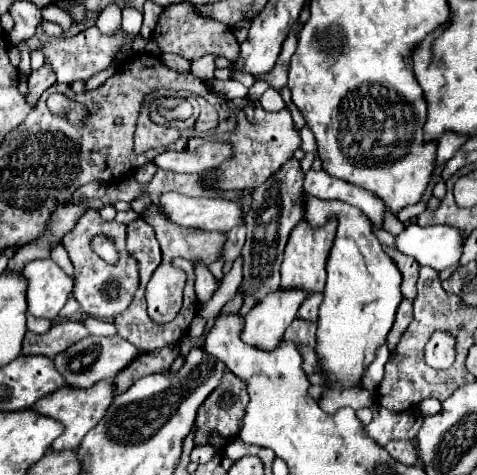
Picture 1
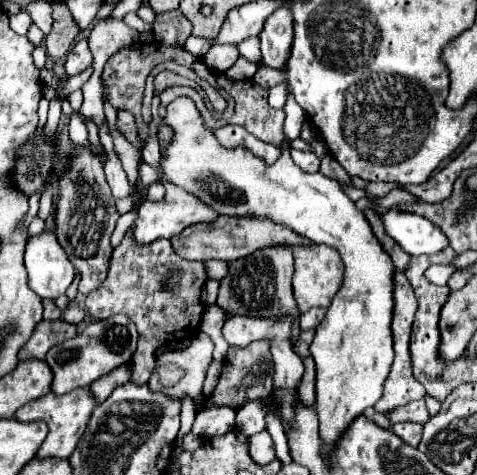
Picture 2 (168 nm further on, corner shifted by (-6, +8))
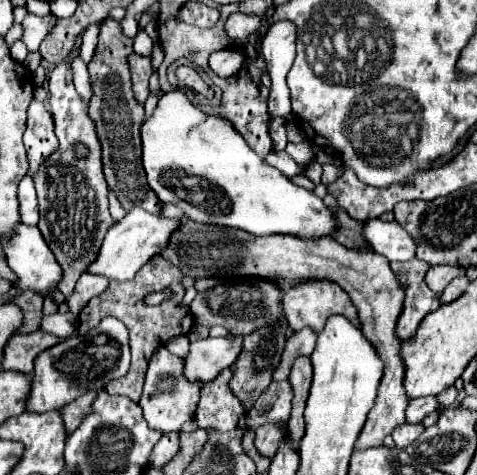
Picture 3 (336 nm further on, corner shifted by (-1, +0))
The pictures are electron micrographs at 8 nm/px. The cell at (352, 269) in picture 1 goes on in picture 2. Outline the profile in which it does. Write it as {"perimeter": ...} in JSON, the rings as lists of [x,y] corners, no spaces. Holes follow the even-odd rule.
{"perimeter":[[[176,98],[166,108],[166,126],[172,128],[170,144],[166,146],[166,154],[160,158],[158,166],[150,166],[142,161],[140,172],[140,184],[154,184],[160,182],[160,174],[172,182],[174,186],[184,188],[186,192],[194,194],[198,200],[214,208],[220,216],[252,216],[252,218],[268,218],[274,224],[282,224],[298,232],[300,236],[306,236],[310,242],[320,242],[326,246],[332,246],[338,250],[346,274],[344,284],[334,296],[332,306],[328,308],[322,324],[316,328],[314,342],[310,344],[310,354],[316,362],[316,412],[318,412],[318,434],[322,438],[322,456],[330,454],[336,442],[342,438],[346,428],[352,424],[354,418],[362,416],[362,412],[368,406],[374,406],[382,396],[382,386],[390,374],[390,366],[394,362],[394,350],[392,350],[392,332],[390,332],[390,316],[394,308],[392,300],[392,276],[394,276],[394,264],[390,264],[390,258],[386,252],[382,252],[382,246],[372,236],[372,228],[366,220],[366,216],[356,208],[356,204],[344,194],[340,184],[332,178],[326,178],[324,174],[308,174],[302,172],[290,158],[290,141],[284,138],[281,145],[281,156],[274,164],[266,164],[262,158],[254,156],[250,150],[238,146],[238,148],[226,148],[222,146],[214,132],[204,124],[196,104],[190,98]],[[210,176],[218,176],[230,190],[236,190],[236,202],[234,204],[220,204],[216,198],[208,192],[204,192],[204,184]]]}

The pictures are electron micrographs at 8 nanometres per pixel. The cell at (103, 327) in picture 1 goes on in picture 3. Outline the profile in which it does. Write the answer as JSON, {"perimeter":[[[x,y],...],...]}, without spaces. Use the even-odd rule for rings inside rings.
{"perimeter":[[[57,312],[57,314],[45,316],[43,322],[41,322],[41,330],[51,332],[51,334],[59,336],[61,340],[71,336],[75,332],[75,328],[77,328],[77,316],[71,314],[71,312],[67,312],[67,314]]]}

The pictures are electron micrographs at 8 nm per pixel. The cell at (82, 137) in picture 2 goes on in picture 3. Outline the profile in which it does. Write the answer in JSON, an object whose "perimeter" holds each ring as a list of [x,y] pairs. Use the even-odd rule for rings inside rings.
{"perimeter":[[[33,100],[29,106],[29,120],[25,130],[25,146],[29,156],[29,172],[37,174],[39,166],[59,148],[53,132],[53,116],[43,102]]]}

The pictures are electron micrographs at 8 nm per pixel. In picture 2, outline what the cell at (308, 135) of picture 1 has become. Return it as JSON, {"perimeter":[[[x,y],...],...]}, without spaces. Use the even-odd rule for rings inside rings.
{"perimeter":[[[326,154],[320,162],[319,172],[345,185],[352,185],[350,176],[331,155]]]}

